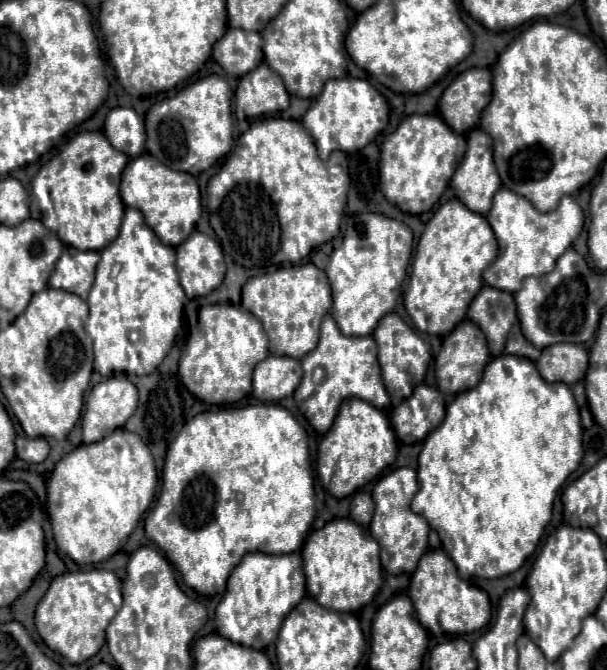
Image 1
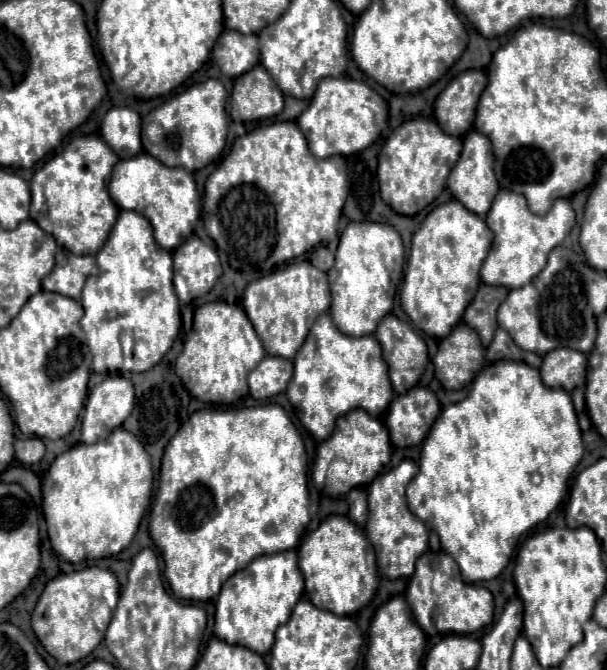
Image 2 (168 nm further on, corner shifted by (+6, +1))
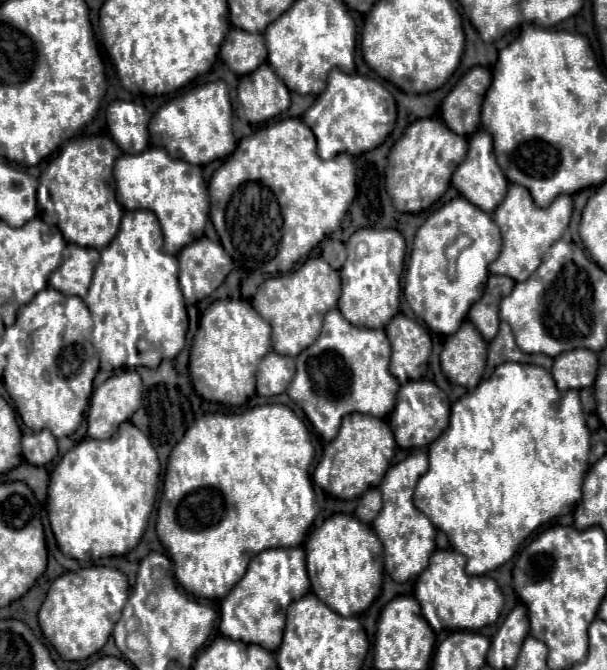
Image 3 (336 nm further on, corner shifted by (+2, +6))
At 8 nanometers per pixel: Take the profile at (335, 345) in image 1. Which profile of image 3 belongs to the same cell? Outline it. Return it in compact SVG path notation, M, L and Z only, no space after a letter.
M331 309L323 319L321 335L317 337L317 341L297 355L297 373L287 389L287 395L305 411L315 431L325 441L333 441L343 415L359 411L383 419L393 411L395 397L399 391L399 381L389 373L389 359L391 359L391 345L383 329L355 327L349 321L345 321L345 317L341 317L339 309Z

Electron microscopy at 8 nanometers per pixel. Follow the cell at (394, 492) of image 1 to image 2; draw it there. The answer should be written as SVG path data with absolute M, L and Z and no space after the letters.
M403 460L399 466L377 476L369 486L369 520L365 526L365 534L375 548L379 572L391 580L409 578L415 570L417 558L427 550L429 544L427 526L413 512L409 512L405 500L405 488L415 474L417 464L413 460Z

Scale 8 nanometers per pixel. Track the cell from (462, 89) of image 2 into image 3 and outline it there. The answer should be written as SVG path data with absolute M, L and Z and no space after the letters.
M473 67L443 99L441 117L457 135L469 137L477 131L479 111L489 83L491 71L487 67Z

